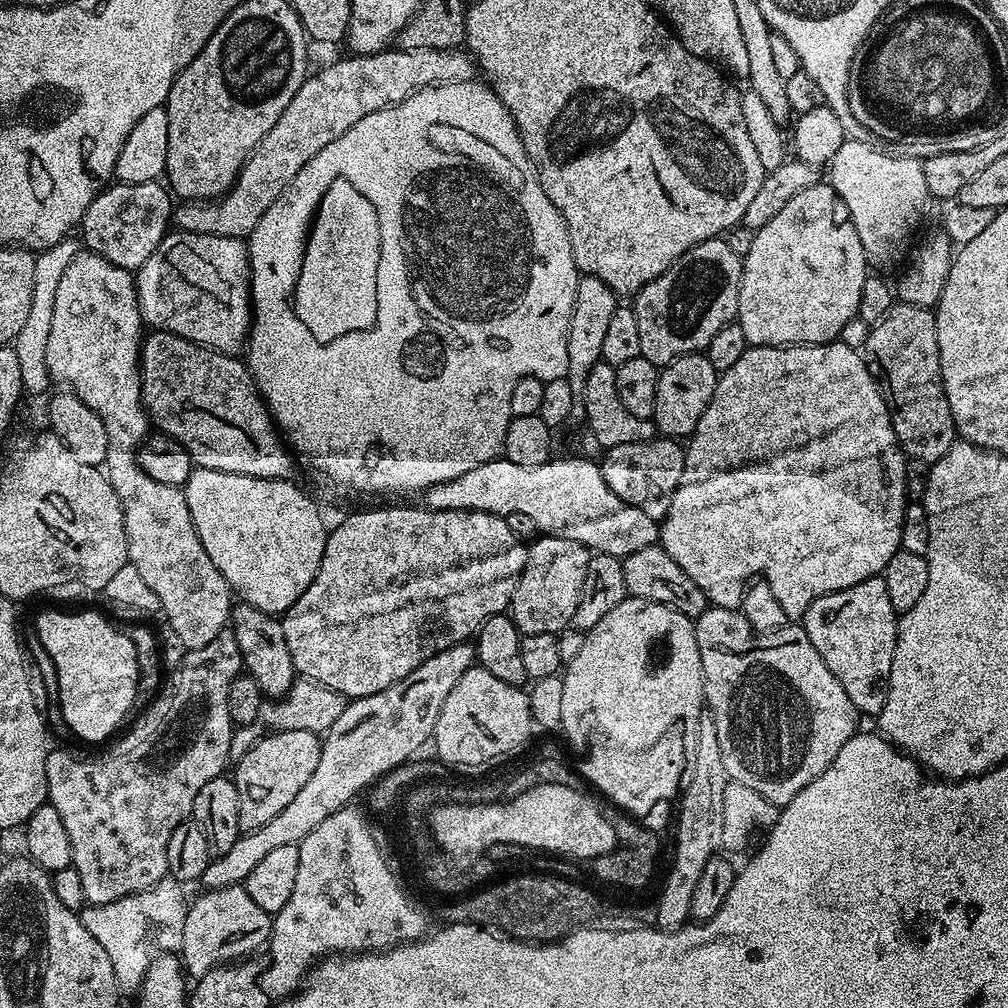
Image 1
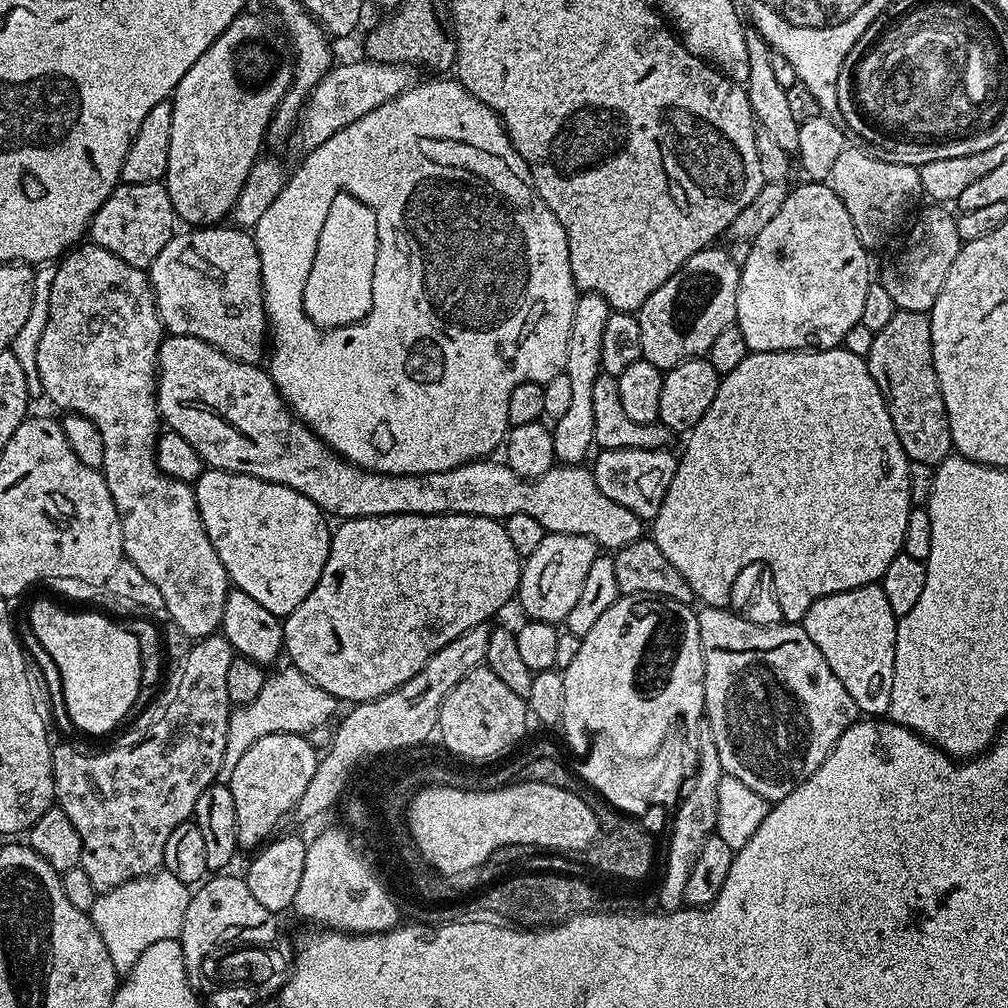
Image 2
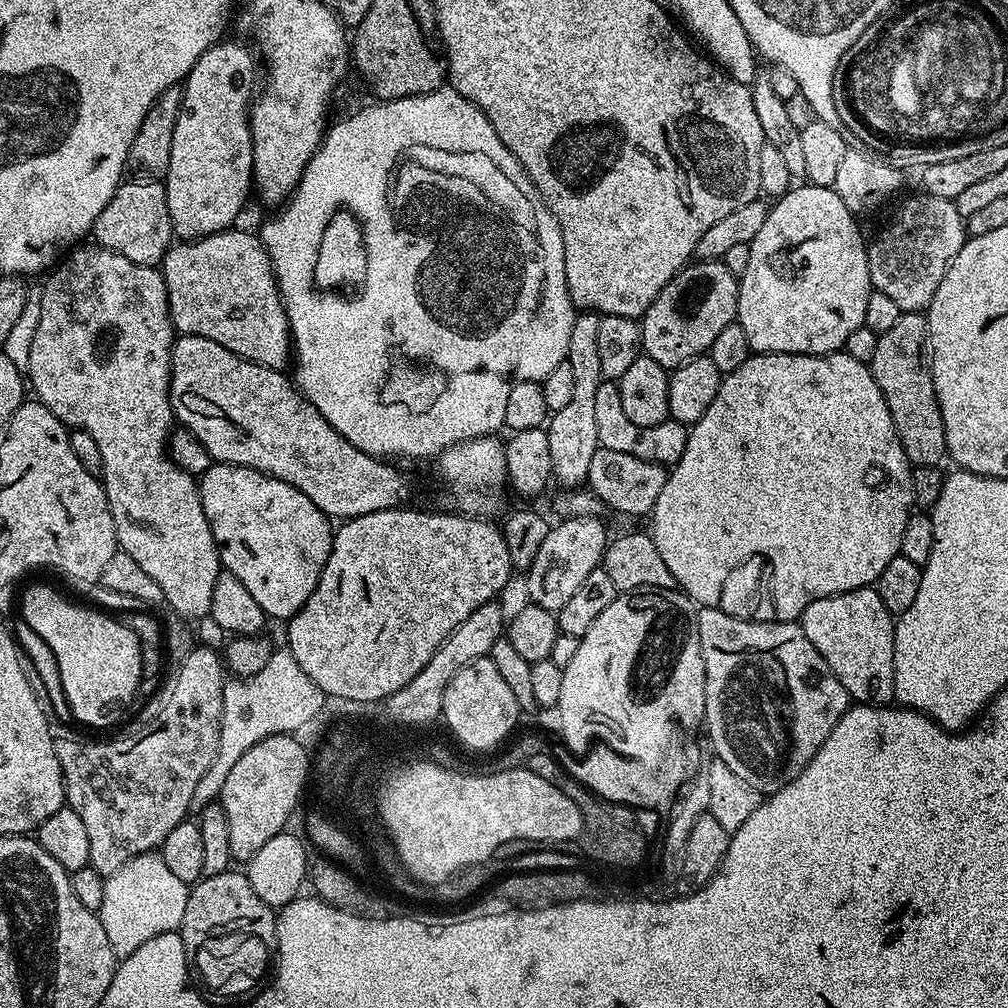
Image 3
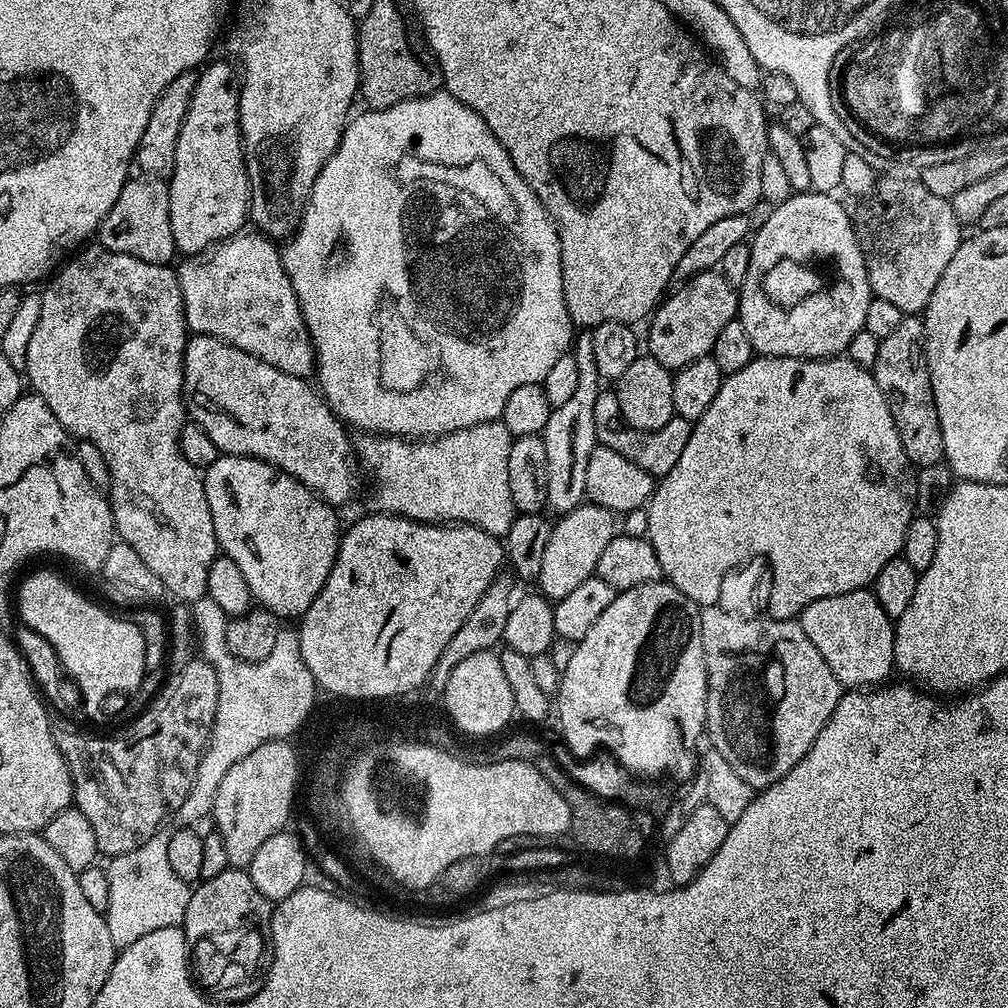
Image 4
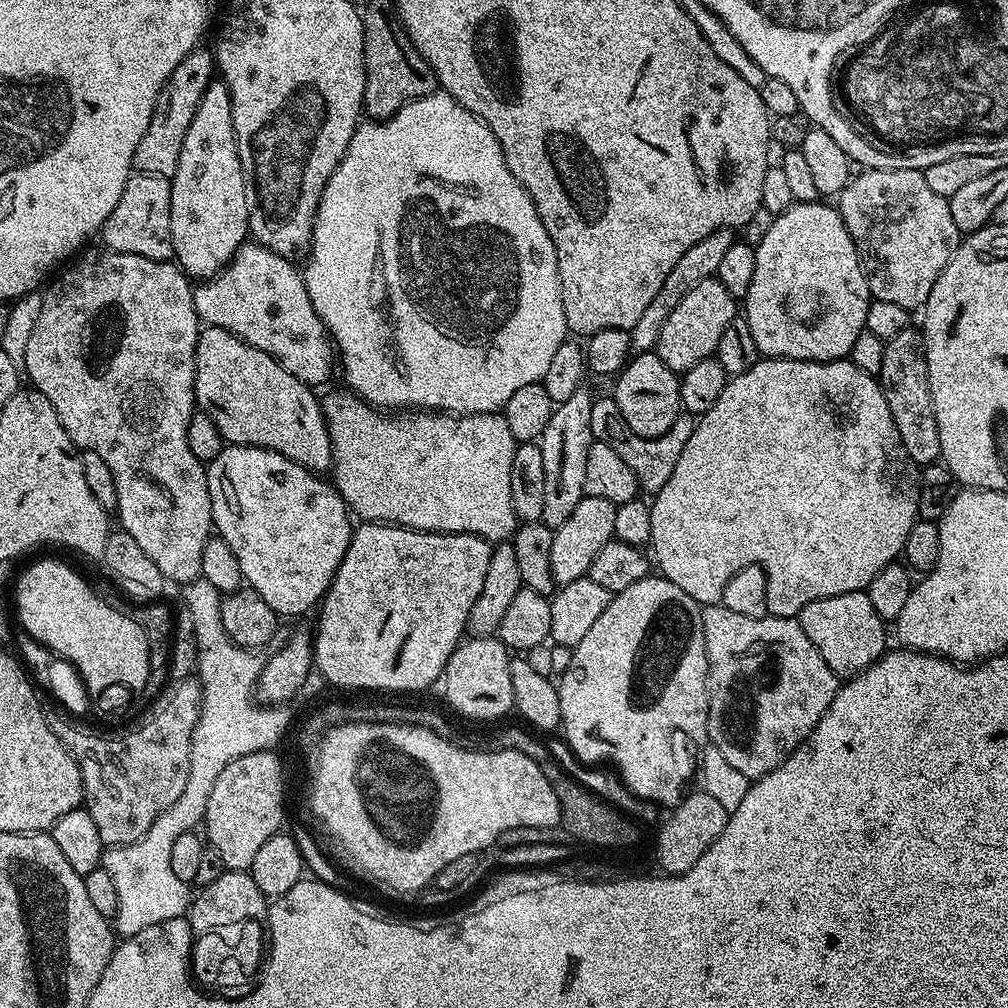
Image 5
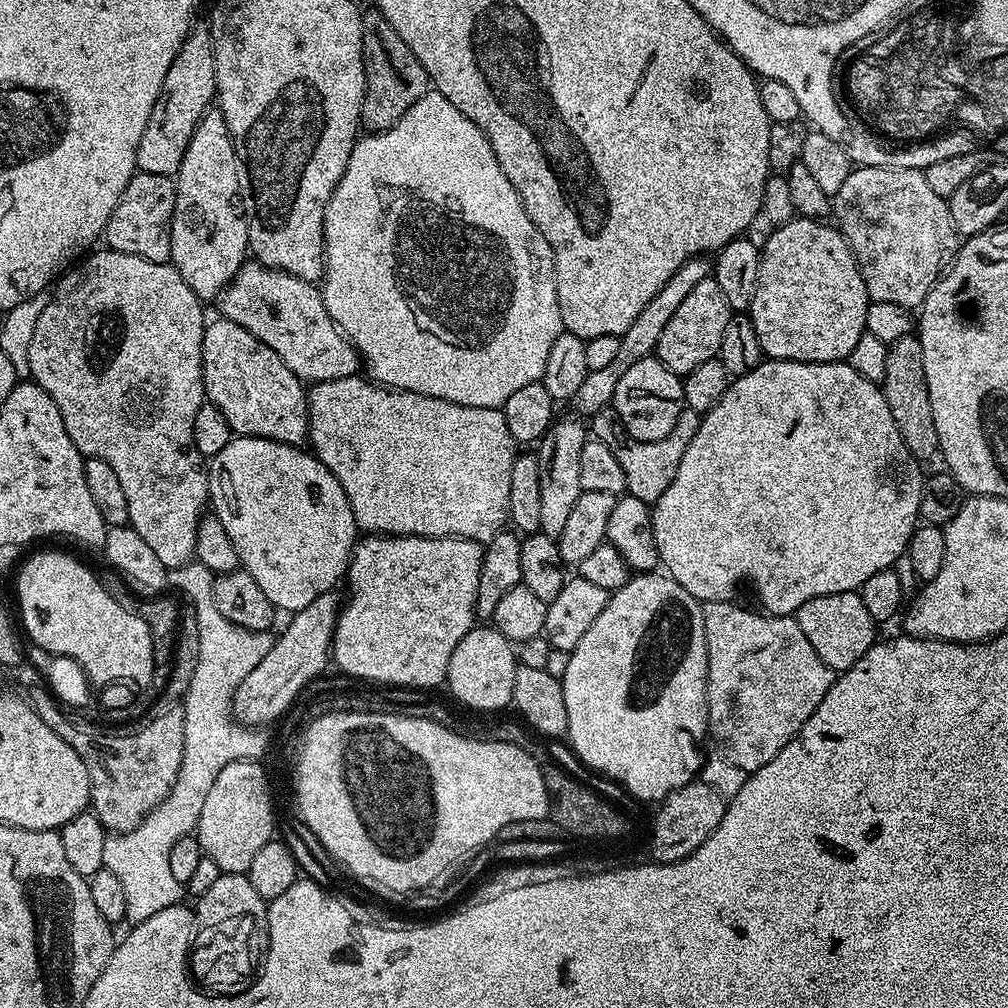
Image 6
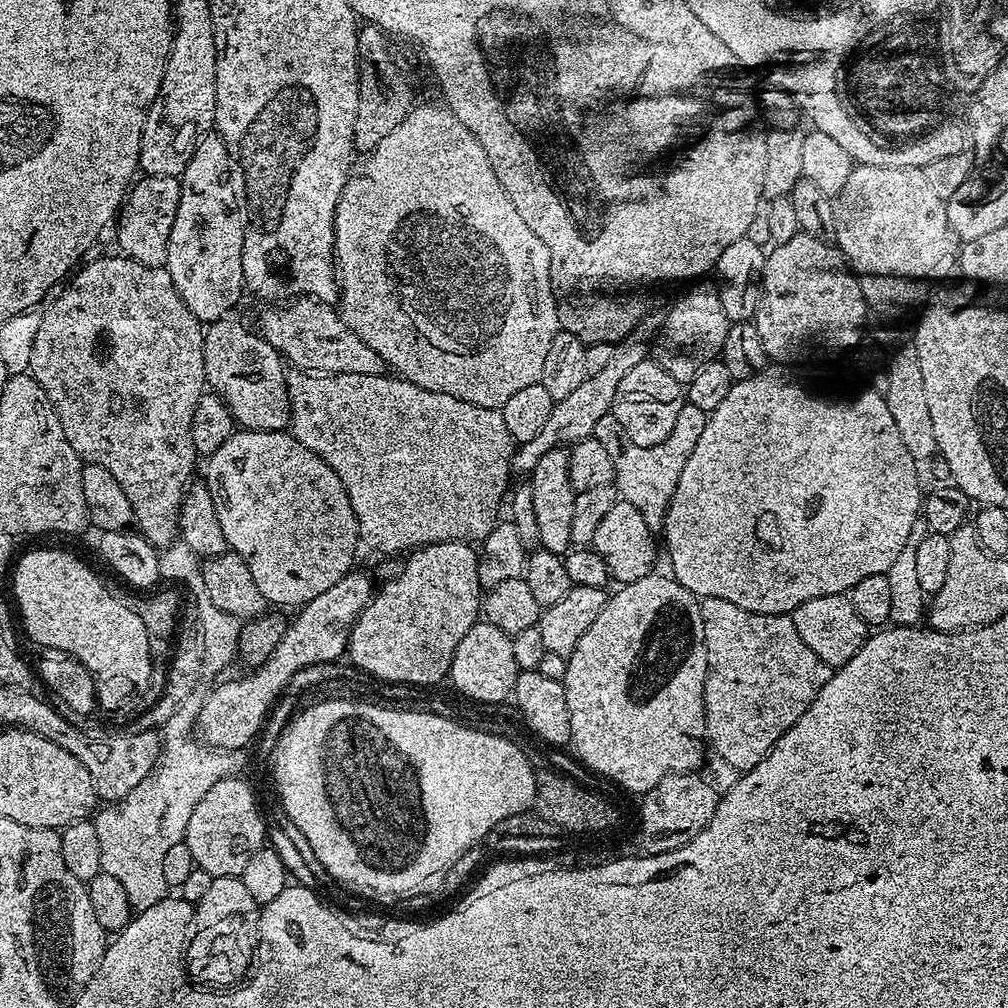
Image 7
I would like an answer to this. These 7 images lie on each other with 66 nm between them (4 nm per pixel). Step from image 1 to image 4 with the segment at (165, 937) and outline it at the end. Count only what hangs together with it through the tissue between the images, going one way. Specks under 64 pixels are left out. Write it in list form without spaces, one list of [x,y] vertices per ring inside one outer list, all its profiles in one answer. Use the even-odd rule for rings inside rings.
[[[161,830],[149,838],[138,850],[130,850],[107,861],[106,871],[110,882],[110,906],[106,913],[110,938],[119,950],[138,942],[150,930],[162,926],[176,926],[184,922],[186,906],[190,902],[190,885],[182,882],[170,866],[166,851],[169,833]]]

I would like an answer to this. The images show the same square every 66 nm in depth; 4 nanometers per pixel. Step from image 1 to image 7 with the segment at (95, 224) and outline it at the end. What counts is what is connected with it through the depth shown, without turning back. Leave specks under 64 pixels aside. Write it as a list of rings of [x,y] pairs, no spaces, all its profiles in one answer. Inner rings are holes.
[[[141,175],[128,190],[115,221],[116,244],[123,255],[142,262],[142,266],[162,268],[168,262],[170,230],[174,230],[174,214],[178,214],[180,177]]]

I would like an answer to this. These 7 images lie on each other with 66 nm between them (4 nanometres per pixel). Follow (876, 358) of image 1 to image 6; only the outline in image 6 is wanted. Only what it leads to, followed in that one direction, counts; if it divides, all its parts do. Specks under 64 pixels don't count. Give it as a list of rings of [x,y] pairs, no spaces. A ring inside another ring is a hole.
[[[915,335],[898,338],[898,342],[888,345],[886,374],[882,387],[886,402],[890,406],[890,414],[894,414],[894,422],[910,454],[921,462],[927,462],[932,455],[935,457],[940,451],[938,429],[934,427],[934,410],[930,410],[926,370],[922,366],[922,346]]]

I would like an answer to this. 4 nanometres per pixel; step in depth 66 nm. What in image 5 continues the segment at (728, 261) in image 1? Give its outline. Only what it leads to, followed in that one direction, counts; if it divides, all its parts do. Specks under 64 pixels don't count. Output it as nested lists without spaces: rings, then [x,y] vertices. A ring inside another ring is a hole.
[[[709,278],[698,282],[698,286],[694,286],[694,290],[686,293],[682,302],[670,310],[670,318],[666,318],[662,334],[658,334],[654,351],[672,372],[683,374],[687,368],[694,366],[694,362],[707,360],[715,353],[722,330],[737,315],[737,297],[729,294],[720,280]]]

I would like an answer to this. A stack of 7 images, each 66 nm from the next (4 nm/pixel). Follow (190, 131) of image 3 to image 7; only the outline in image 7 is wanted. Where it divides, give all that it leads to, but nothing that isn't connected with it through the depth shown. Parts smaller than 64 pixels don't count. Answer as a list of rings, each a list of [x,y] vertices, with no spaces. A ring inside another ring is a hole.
[[[218,134],[205,136],[194,150],[194,158],[190,158],[190,166],[186,166],[184,175],[180,177],[178,214],[174,214],[174,230],[170,230],[166,265],[180,297],[202,322],[225,319],[231,313],[228,311],[239,302],[240,295],[245,295],[242,246],[250,217],[242,198],[247,197],[247,194],[244,171],[240,169],[239,160],[226,146],[226,142],[222,142]]]

